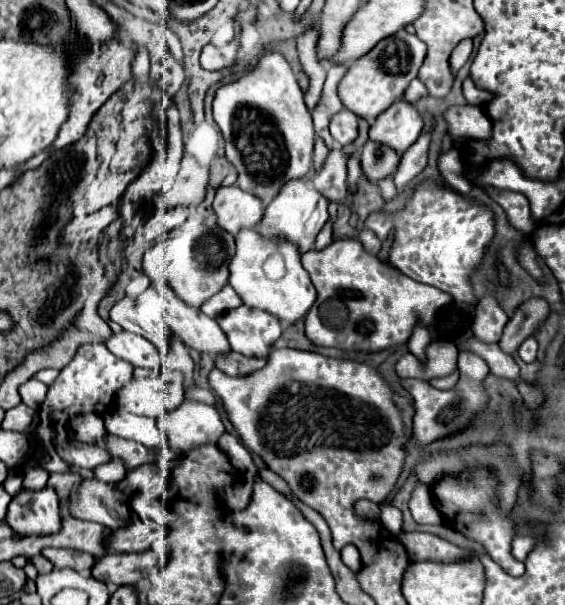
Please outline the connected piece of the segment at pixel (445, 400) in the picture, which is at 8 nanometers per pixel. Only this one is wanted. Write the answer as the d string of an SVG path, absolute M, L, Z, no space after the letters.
M460 352L458 356L458 370L460 370L460 380L452 390L436 390L432 388L426 380L403 379L401 386L414 398L416 414L414 414L414 434L420 444L430 444L446 434L452 434L468 424L468 420L484 408L486 404L486 394L482 388L482 380L488 374L488 364L472 354L472 352Z

